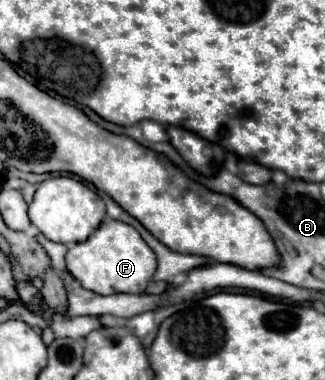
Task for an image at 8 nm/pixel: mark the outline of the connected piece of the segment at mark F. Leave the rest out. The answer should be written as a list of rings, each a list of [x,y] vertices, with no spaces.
[[[104,219],[94,235],[86,241],[76,243],[66,255],[68,271],[80,281],[84,289],[90,289],[100,295],[112,293],[144,293],[146,285],[152,281],[152,273],[156,273],[156,253],[148,249],[144,239],[132,229],[132,225]]]

